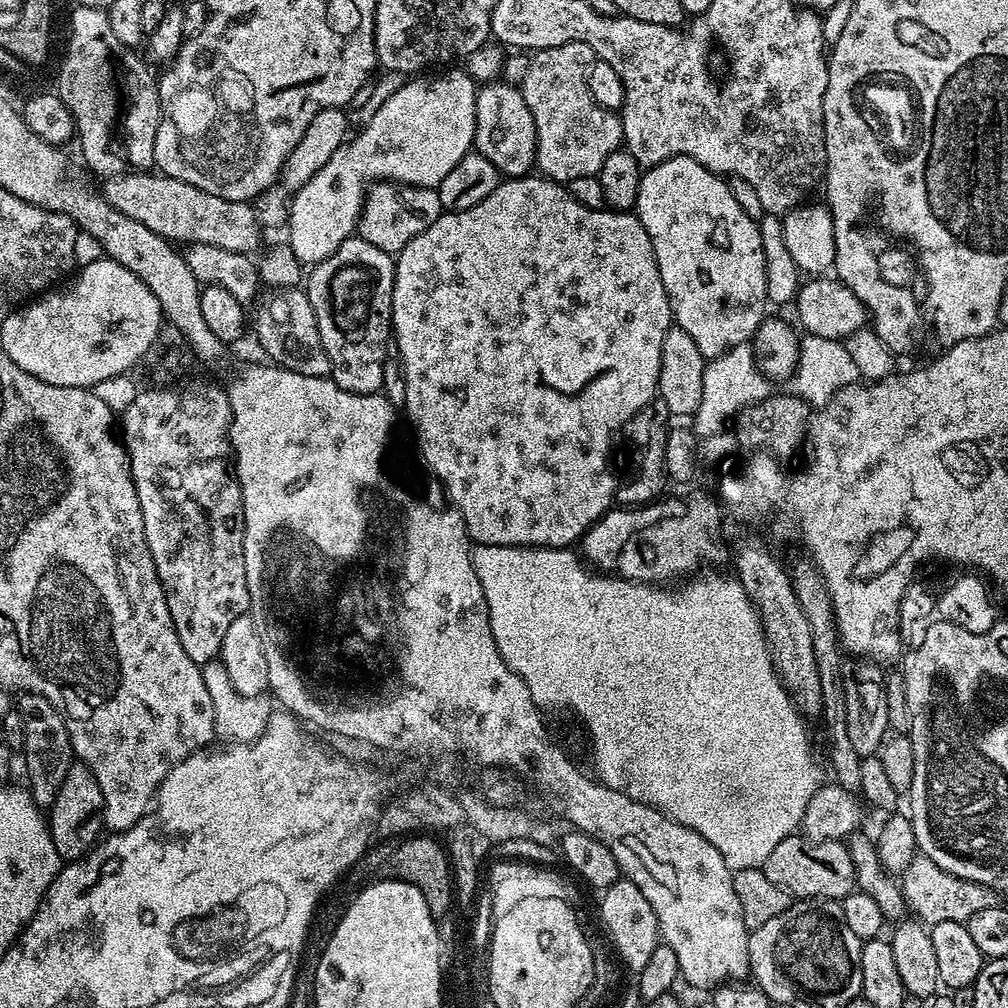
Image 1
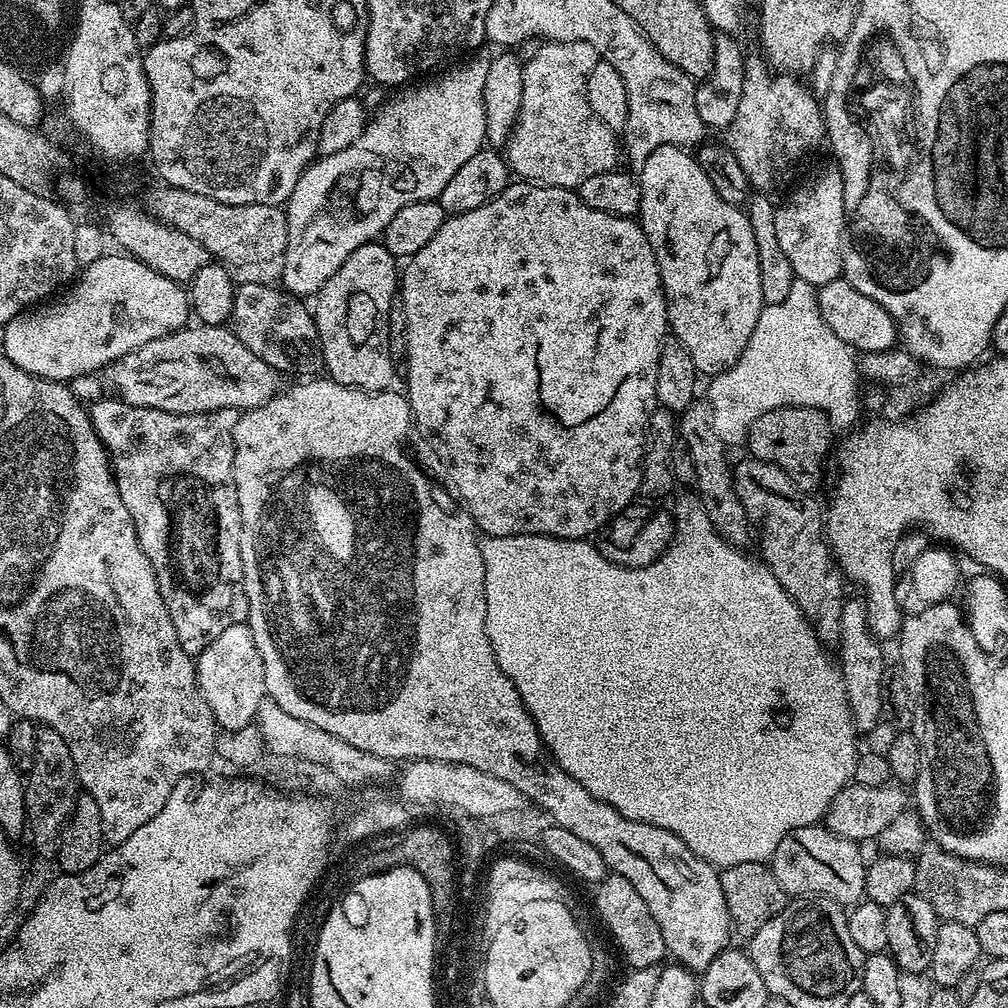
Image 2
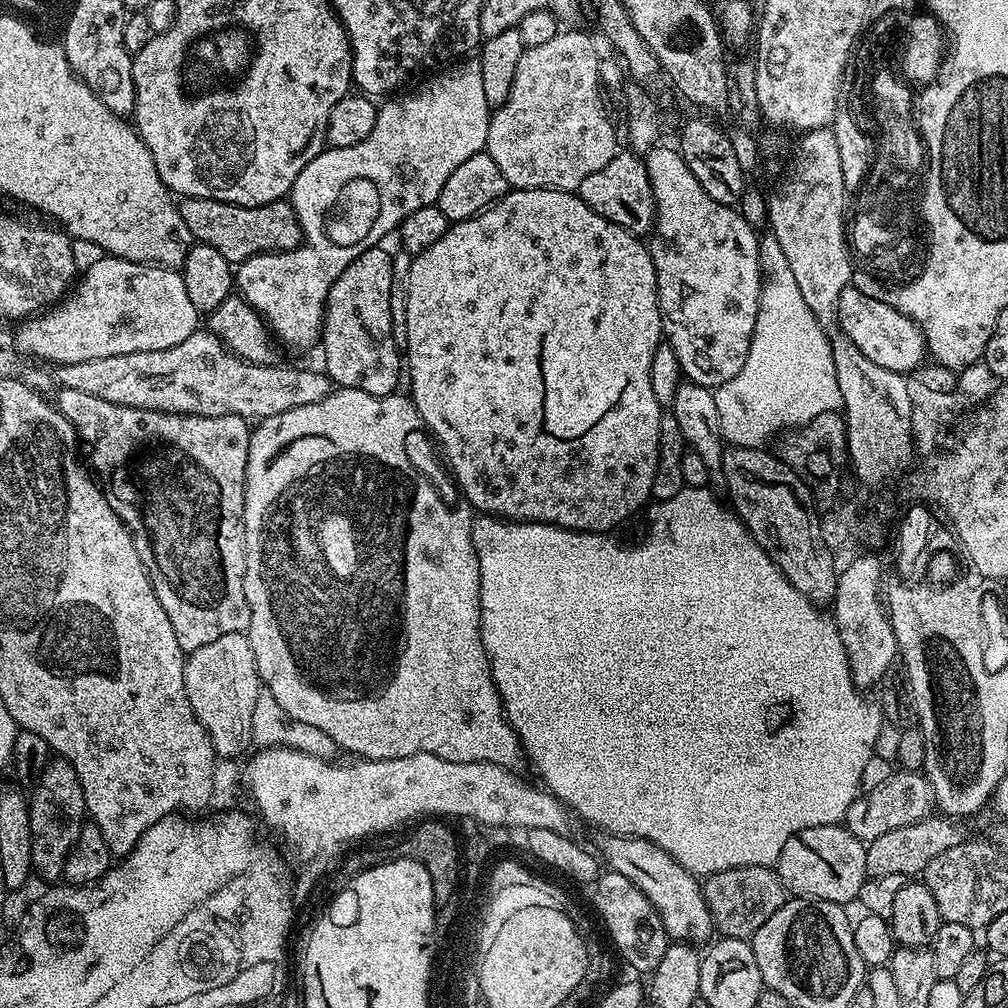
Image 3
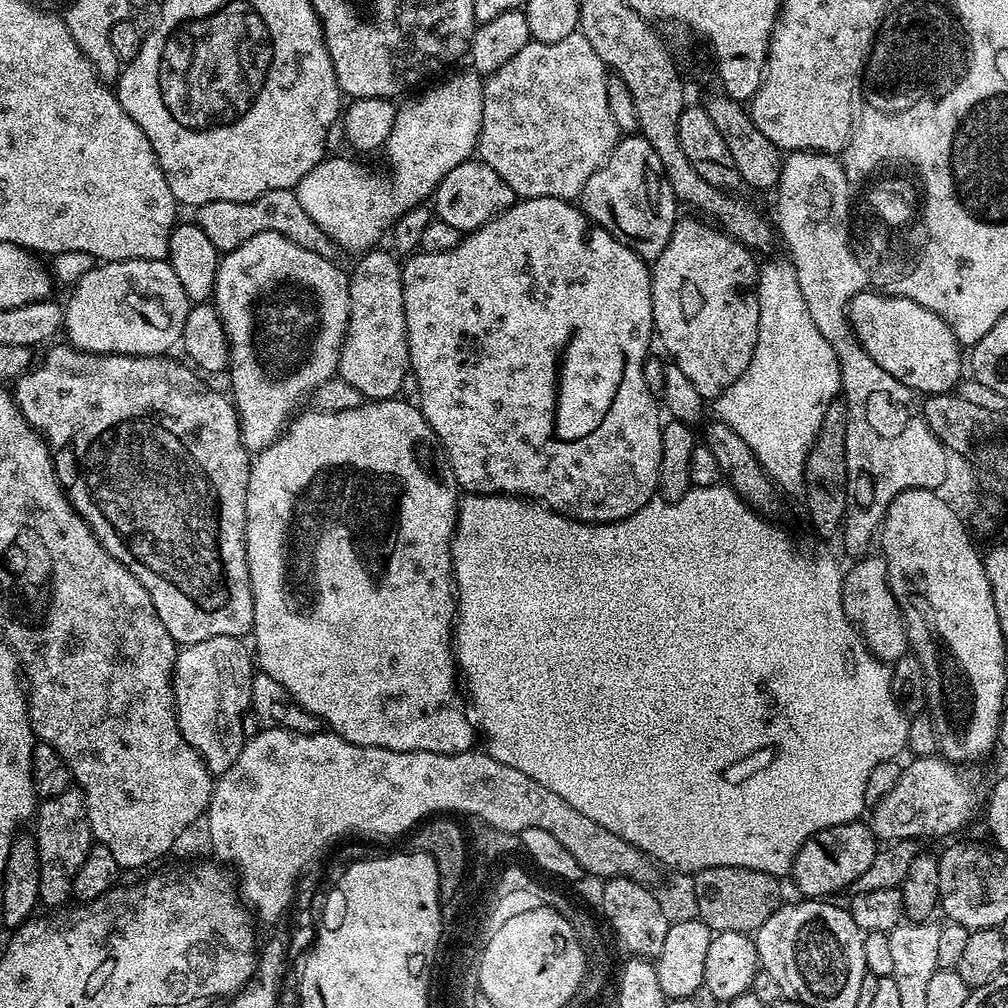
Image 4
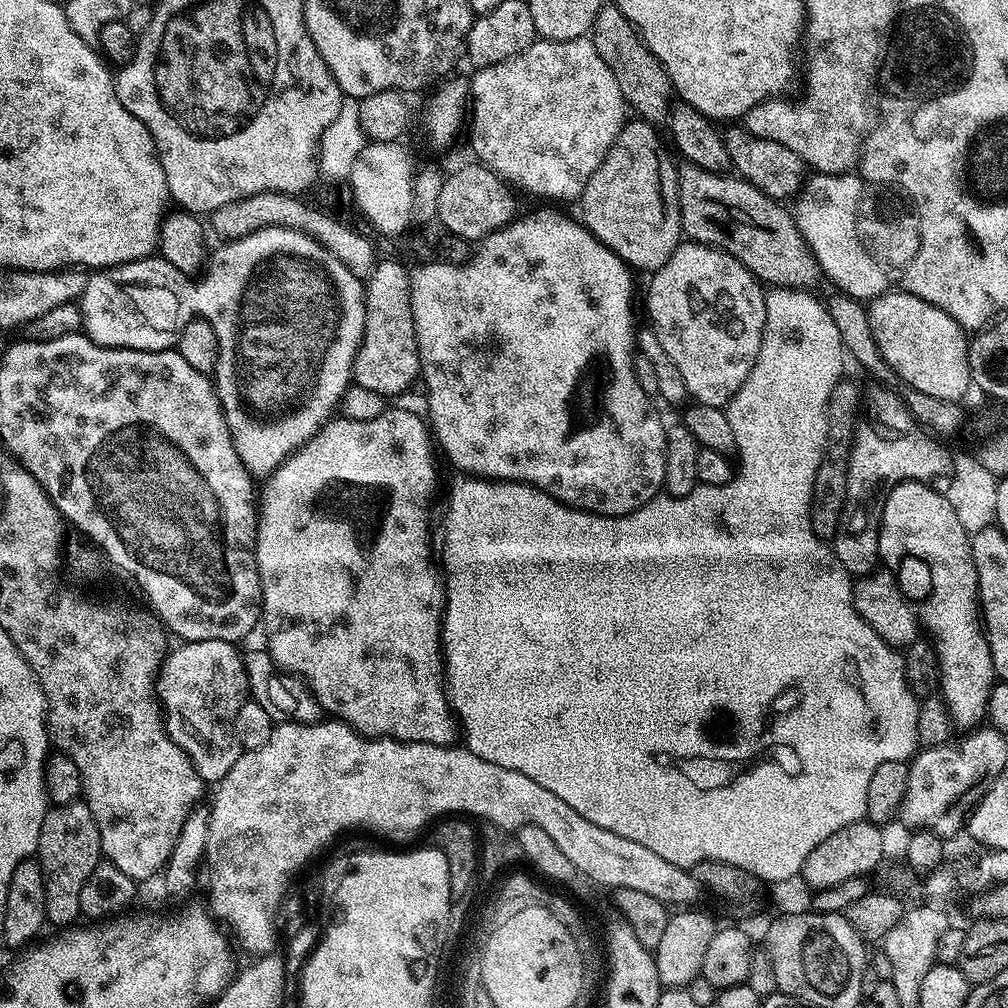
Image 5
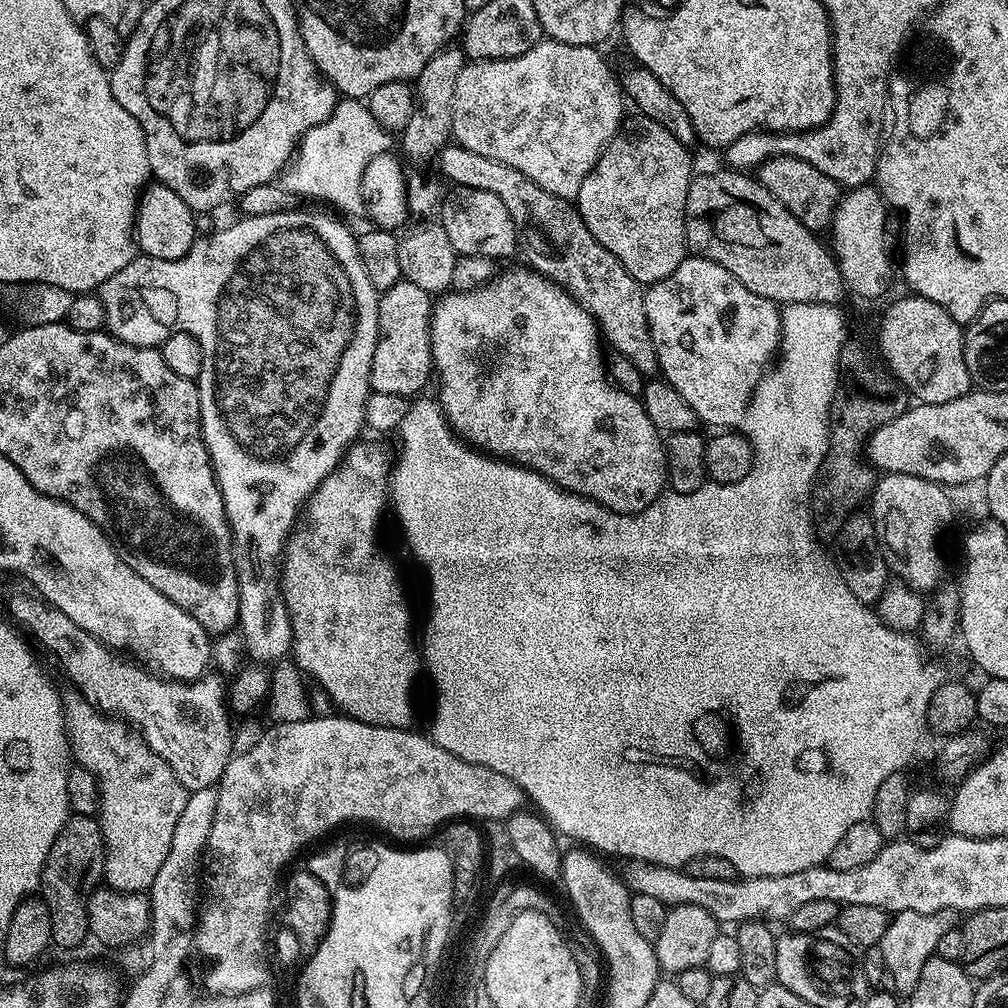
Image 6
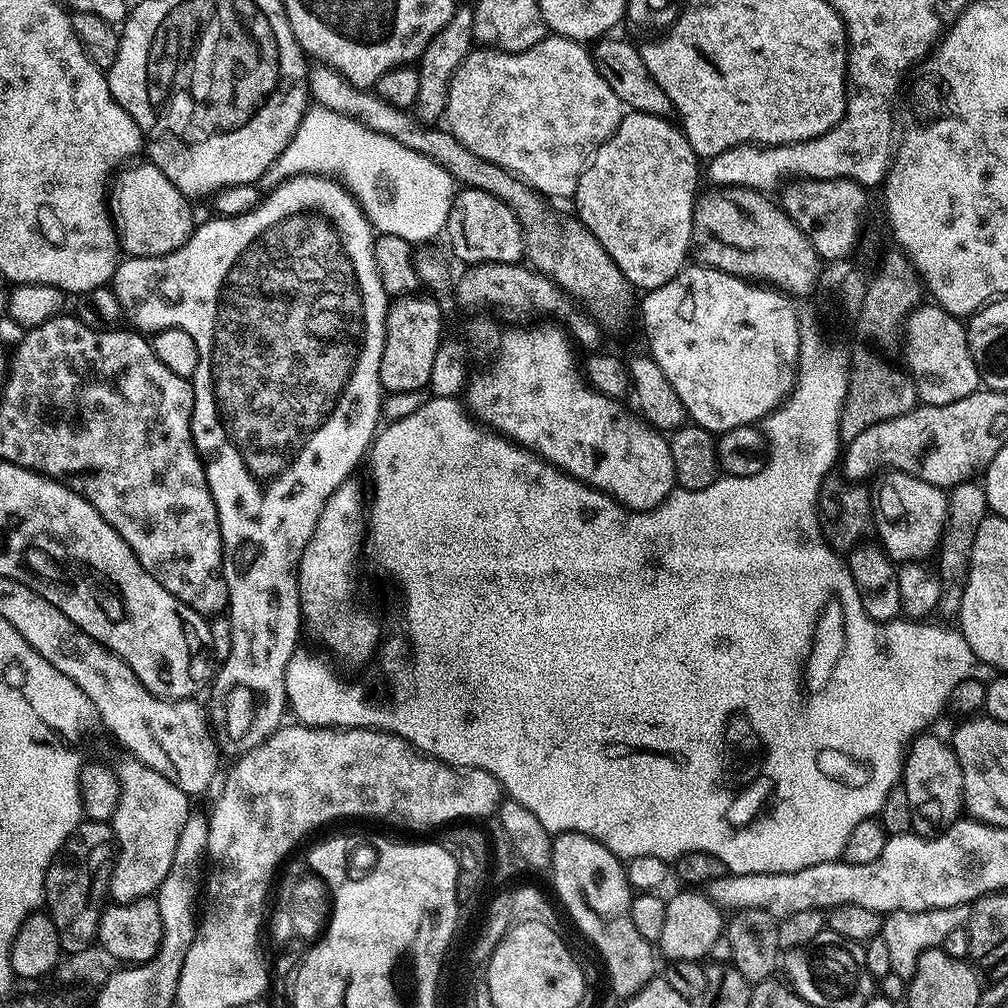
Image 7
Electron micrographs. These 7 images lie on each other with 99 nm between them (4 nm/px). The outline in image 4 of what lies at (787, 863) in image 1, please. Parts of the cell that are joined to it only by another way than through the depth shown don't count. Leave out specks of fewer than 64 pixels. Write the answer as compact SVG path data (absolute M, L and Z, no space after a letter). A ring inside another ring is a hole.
M864 822L830 826L814 834L798 850L792 863L790 879L804 898L832 898L835 892L851 889L857 878L874 862L878 841L871 827Z

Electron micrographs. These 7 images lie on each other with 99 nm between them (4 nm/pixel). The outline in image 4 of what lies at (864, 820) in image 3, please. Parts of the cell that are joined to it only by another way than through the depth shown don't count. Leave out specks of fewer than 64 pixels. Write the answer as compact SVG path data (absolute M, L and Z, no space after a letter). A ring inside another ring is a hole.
M939 755L918 756L909 759L909 764L901 771L898 783L894 790L882 798L882 802L871 805L872 820L870 827L877 841L895 842L898 840L911 840L920 842L923 836L952 836L959 828L964 828L972 820L976 811L981 811L982 796L976 789L976 784L967 776L967 771L961 770L957 765L941 758Z

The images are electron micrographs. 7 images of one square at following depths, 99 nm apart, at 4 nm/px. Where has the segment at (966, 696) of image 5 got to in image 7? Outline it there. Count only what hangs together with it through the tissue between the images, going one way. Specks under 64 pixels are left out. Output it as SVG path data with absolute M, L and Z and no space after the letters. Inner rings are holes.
M888 470L880 477L880 485L872 496L872 523L875 535L880 535L879 543L889 557L896 562L909 560L923 561L937 551L940 536L944 533L944 523L948 517L948 498L945 489L931 485L930 482L922 481L918 477L911 476L895 470Z

